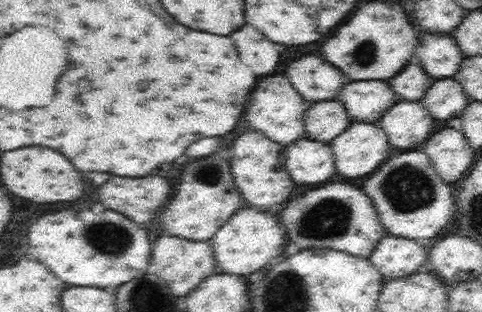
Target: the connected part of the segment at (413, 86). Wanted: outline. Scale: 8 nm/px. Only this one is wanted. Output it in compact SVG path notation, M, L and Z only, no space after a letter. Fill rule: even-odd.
M414 57L389 79L389 84L400 97L420 100L434 80L433 76Z

